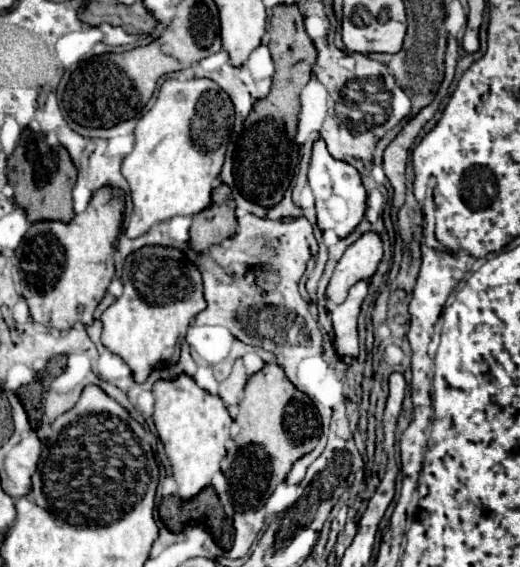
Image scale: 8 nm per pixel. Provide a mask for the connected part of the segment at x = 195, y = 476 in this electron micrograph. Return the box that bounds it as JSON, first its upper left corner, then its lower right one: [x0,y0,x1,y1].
[152,375,232,499]

